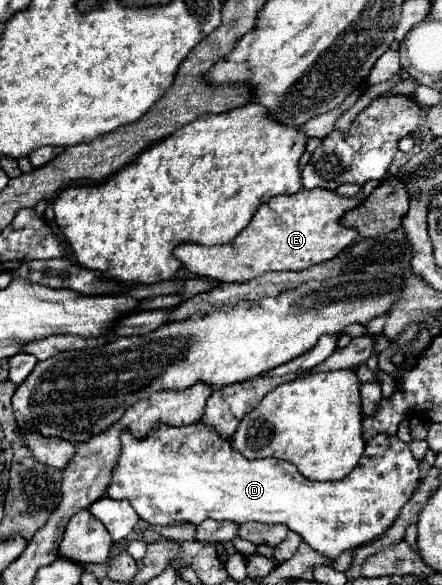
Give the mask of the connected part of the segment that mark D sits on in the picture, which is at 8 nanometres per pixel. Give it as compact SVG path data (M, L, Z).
M194 422L190 426L158 424L154 432L144 438L136 438L128 428L124 428L124 432L120 434L120 442L122 450L118 464L112 470L108 496L114 500L130 500L142 520L160 526L172 526L180 522L200 524L206 518L232 520L236 524L286 524L292 532L300 534L304 542L308 542L314 550L326 554L328 558L338 558L344 550L358 548L382 536L396 520L400 508L408 502L410 494L418 488L420 482L420 462L412 456L406 442L390 434L378 434L368 440L364 452L366 456L362 456L362 462L338 482L308 480L298 472L294 464L276 458L246 460L232 448L230 438L220 436L204 422Z

